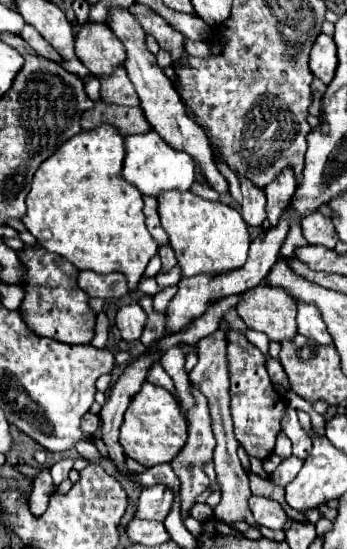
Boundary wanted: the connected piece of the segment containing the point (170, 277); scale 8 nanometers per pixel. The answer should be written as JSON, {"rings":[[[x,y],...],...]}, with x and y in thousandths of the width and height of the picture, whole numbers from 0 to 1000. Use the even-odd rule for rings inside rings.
{"rings":[[[501,485],[484,499],[450,499],[450,514],[455,514],[461,528],[507,521],[519,514],[519,492],[507,492],[507,485]]]}

